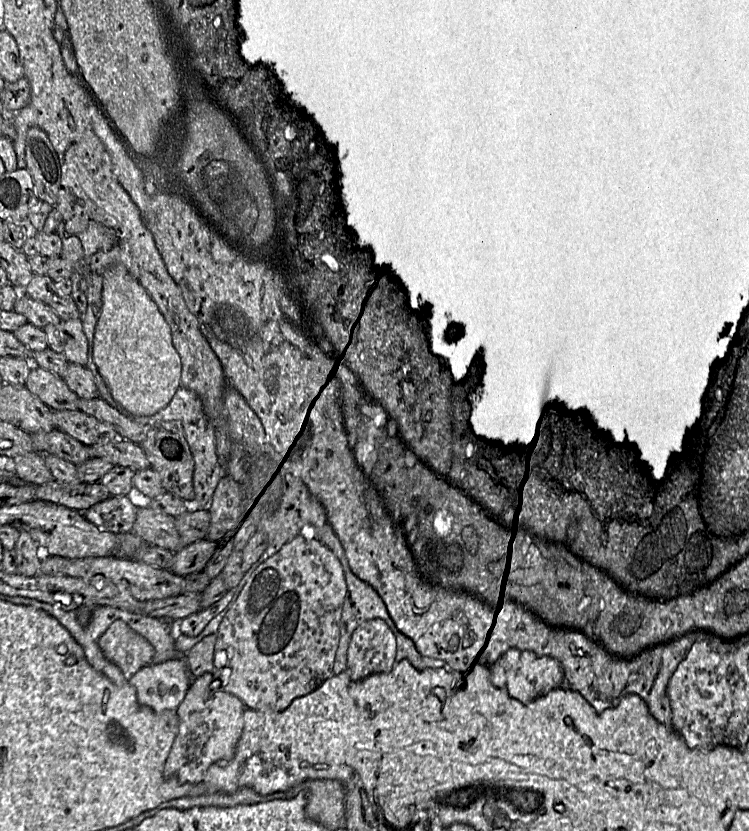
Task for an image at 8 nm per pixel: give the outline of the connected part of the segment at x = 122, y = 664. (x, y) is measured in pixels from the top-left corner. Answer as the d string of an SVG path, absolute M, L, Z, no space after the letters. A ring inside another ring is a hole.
M123 621L113 622L97 643L105 657L120 668L126 680L152 664L155 657L152 644Z

